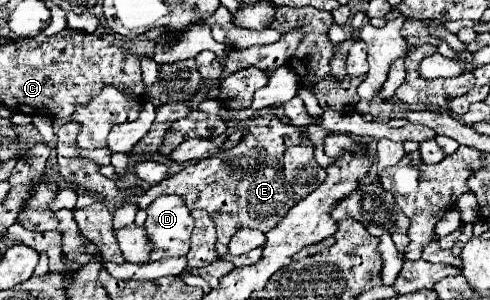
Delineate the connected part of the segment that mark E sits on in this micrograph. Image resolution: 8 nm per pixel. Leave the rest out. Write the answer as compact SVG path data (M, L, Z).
M271 112L251 118L247 132L249 134L243 136L237 146L189 164L181 172L151 186L143 196L139 196L139 208L145 210L157 196L175 194L185 200L189 210L207 210L217 226L219 256L227 254L229 238L241 228L255 228L261 232L273 230L283 214L295 206L295 192L283 178L283 154L289 146L303 142L303 132Z

